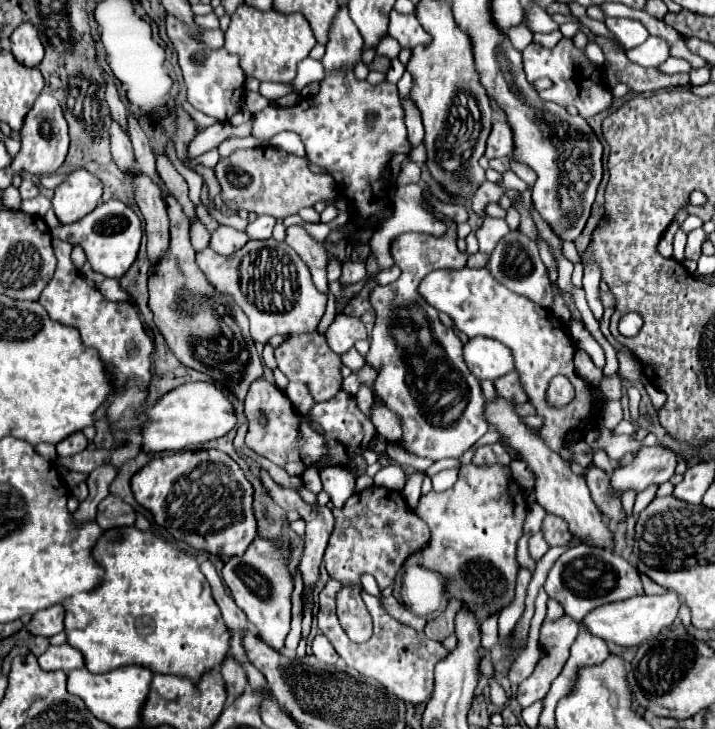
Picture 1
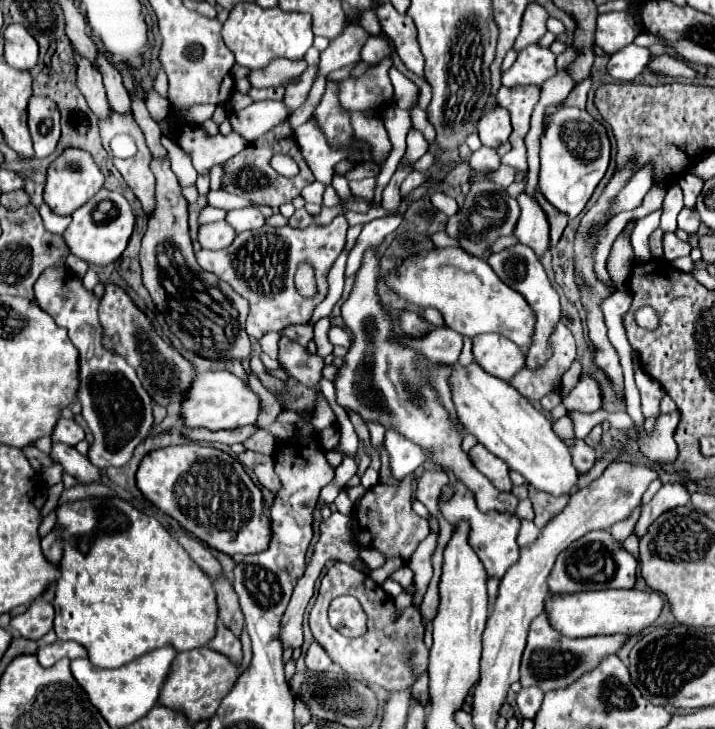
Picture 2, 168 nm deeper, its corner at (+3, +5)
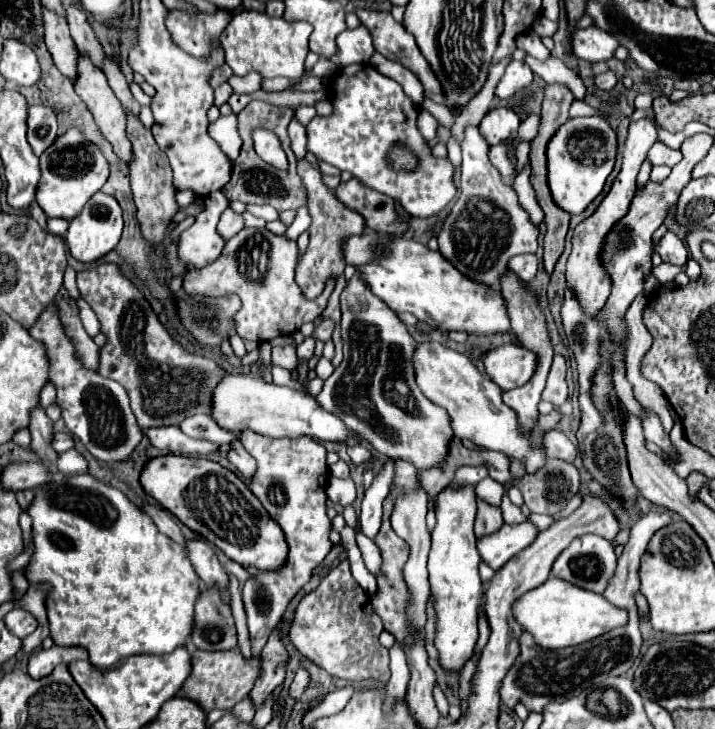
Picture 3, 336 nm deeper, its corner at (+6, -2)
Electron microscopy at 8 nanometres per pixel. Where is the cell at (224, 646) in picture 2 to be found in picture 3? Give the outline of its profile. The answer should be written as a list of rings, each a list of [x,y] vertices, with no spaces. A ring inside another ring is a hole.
[[[203,588],[195,604],[195,626],[191,644],[199,650],[233,650],[237,648],[237,632],[231,608],[221,602],[215,588]]]

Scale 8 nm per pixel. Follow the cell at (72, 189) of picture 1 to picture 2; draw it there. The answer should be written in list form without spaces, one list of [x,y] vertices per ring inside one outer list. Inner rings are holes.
[[[66,147],[46,169],[46,187],[44,187],[44,203],[58,215],[72,215],[78,207],[82,207],[90,197],[94,197],[104,185],[104,175],[94,163],[92,155],[84,149]]]

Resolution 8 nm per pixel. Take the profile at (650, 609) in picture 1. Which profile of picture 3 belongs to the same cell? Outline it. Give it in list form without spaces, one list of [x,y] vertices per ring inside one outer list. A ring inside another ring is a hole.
[[[549,578],[539,588],[533,588],[527,594],[523,594],[513,604],[513,614],[515,614],[515,620],[523,626],[523,630],[533,634],[535,642],[549,650],[559,650],[559,648],[589,642],[629,622],[629,614],[625,612],[625,608],[617,608],[609,604],[609,600],[603,594],[577,588],[557,578]]]

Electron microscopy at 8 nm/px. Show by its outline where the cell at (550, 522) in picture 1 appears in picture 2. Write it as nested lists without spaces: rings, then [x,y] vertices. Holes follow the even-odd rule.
[[[528,485],[528,497],[534,505],[534,523],[536,527],[544,527],[548,523],[548,517],[556,515],[558,509],[564,509],[564,505],[568,503],[568,495],[560,495],[560,497],[552,497],[550,493],[544,493],[544,491],[538,491],[534,489],[532,485]]]

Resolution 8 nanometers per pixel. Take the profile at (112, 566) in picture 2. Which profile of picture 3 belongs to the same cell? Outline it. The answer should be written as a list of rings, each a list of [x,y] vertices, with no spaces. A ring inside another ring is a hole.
[[[91,474],[85,476],[73,476],[69,480],[57,478],[49,484],[37,486],[35,490],[35,500],[27,508],[27,512],[33,518],[33,540],[35,540],[35,554],[27,566],[27,580],[29,582],[49,582],[53,588],[47,596],[47,616],[49,616],[49,628],[51,628],[51,638],[59,646],[81,646],[89,652],[89,660],[97,668],[113,668],[119,660],[127,656],[137,656],[137,654],[169,654],[179,646],[185,646],[185,640],[189,638],[189,628],[193,628],[193,604],[197,602],[197,596],[201,594],[201,580],[193,566],[189,564],[189,558],[185,556],[185,548],[169,540],[167,536],[157,532],[157,526],[145,512],[141,512],[121,490],[107,486],[99,480],[95,480]]]

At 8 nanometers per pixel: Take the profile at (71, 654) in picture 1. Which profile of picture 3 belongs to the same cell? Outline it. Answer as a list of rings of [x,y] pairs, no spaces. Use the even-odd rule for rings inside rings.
[[[51,646],[49,650],[37,650],[29,656],[31,678],[43,678],[53,672],[57,664],[71,664],[75,660],[87,660],[87,652],[81,646]]]

